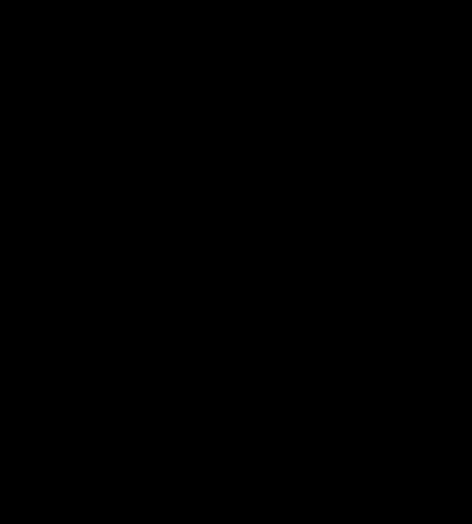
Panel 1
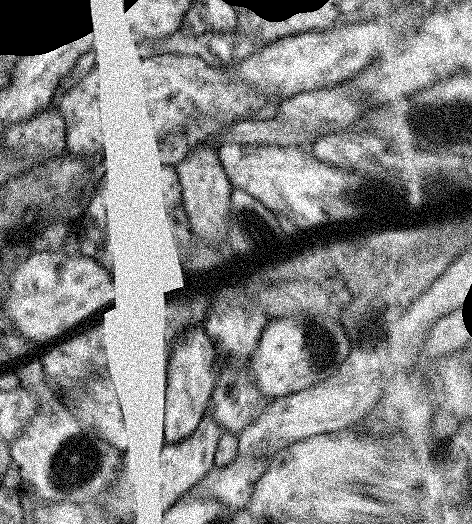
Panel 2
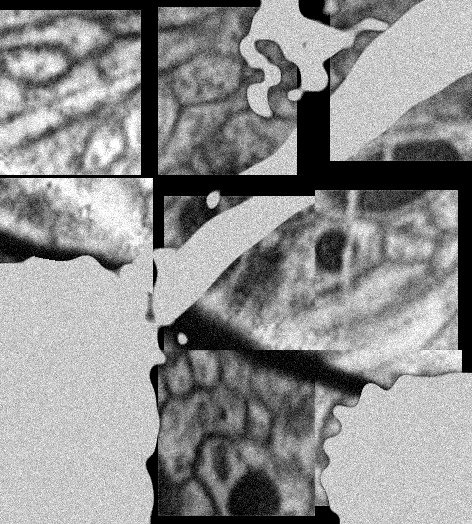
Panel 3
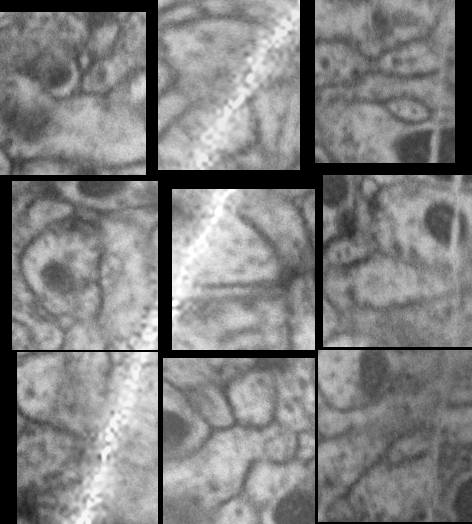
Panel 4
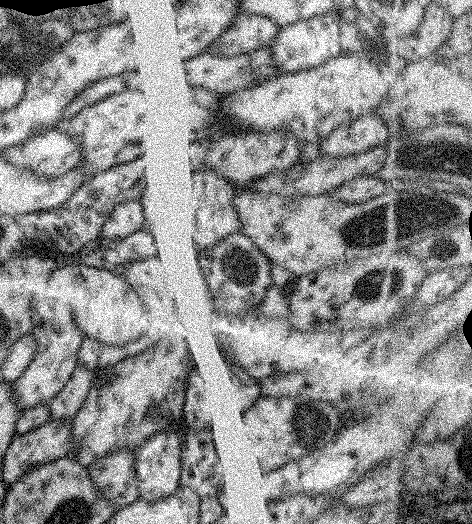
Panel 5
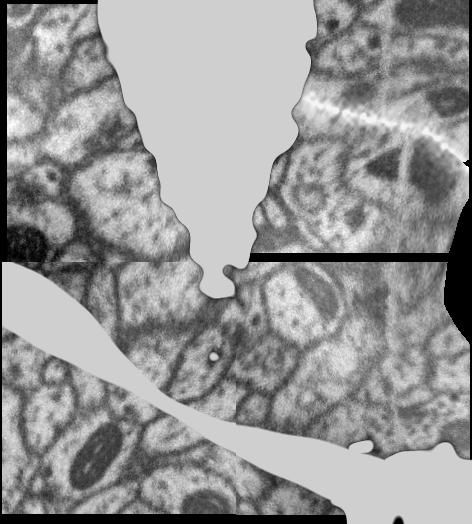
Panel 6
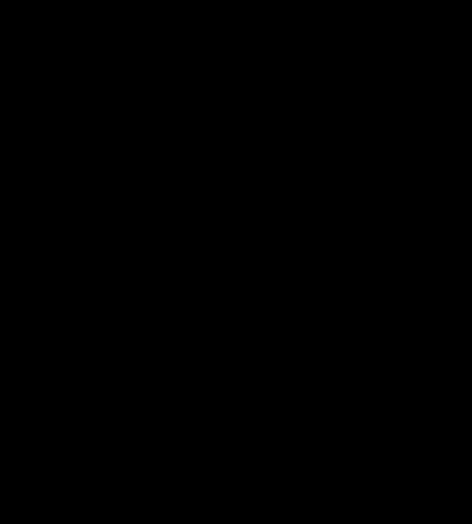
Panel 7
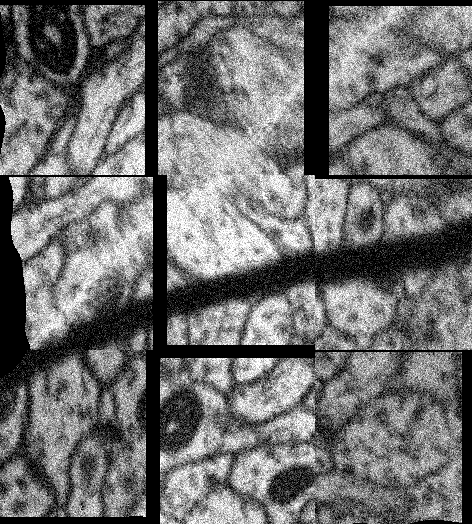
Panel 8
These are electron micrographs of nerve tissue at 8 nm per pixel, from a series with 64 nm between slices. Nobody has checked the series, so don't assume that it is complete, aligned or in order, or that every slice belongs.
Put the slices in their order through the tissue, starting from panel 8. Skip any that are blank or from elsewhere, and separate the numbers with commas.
8, 6, 2, 5, 4, 3

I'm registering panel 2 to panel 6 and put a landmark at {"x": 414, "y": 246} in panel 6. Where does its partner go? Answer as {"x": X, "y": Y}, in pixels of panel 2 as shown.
{"x": 408, "y": 271}

